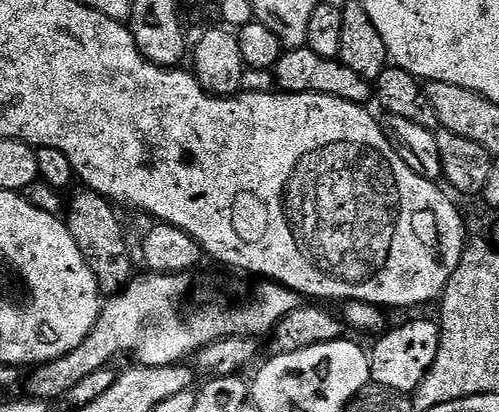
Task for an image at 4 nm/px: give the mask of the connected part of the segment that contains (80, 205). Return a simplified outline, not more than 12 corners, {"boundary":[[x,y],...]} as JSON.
{"boundary":[[74,198],[67,219],[102,286],[133,276],[124,229],[110,201]]}

